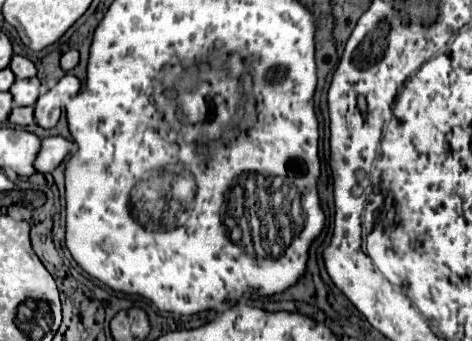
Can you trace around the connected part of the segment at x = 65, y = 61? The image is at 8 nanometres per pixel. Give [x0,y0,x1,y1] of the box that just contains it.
[61,50,79,72]

